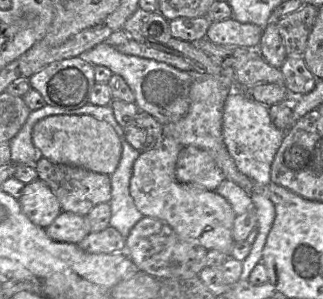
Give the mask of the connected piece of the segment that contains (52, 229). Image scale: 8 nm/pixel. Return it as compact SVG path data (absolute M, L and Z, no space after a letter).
M62 211L44 230L56 242L74 244L78 244L90 233L84 216L66 211Z

